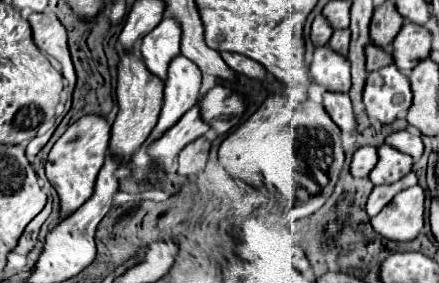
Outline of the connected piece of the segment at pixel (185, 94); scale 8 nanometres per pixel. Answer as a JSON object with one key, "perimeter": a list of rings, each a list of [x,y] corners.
{"perimeter":[[[177,55],[169,63],[169,77],[165,83],[165,99],[163,109],[159,115],[159,123],[155,125],[155,131],[151,133],[151,139],[157,139],[167,131],[175,121],[183,117],[185,111],[189,111],[199,101],[199,89],[201,89],[201,71],[191,63],[187,57]]]}

